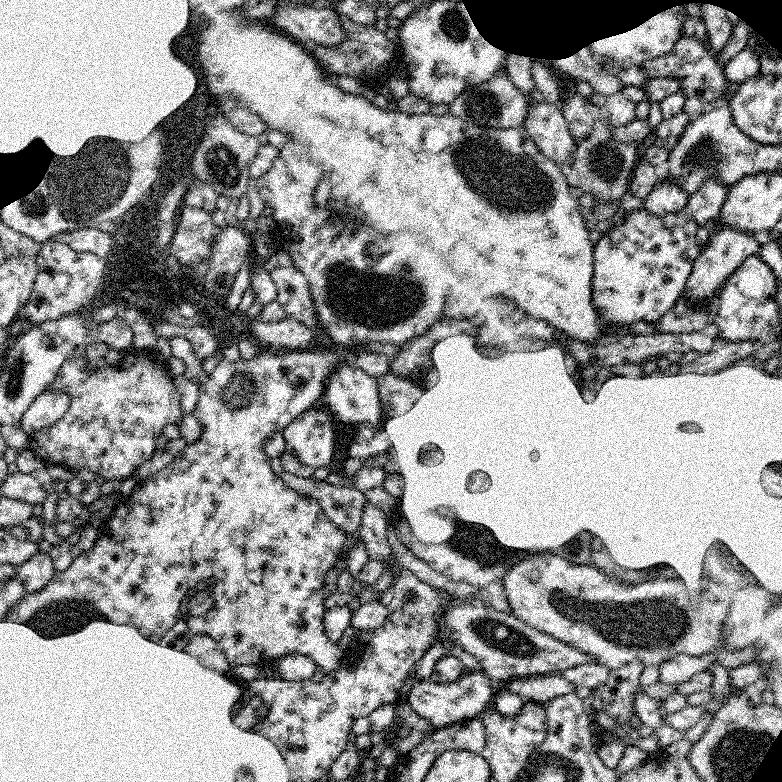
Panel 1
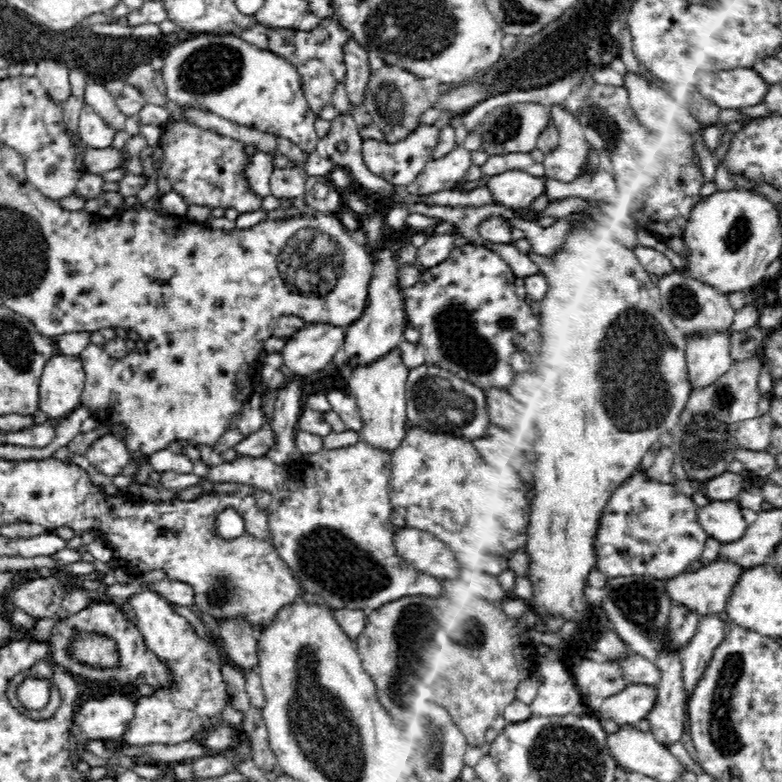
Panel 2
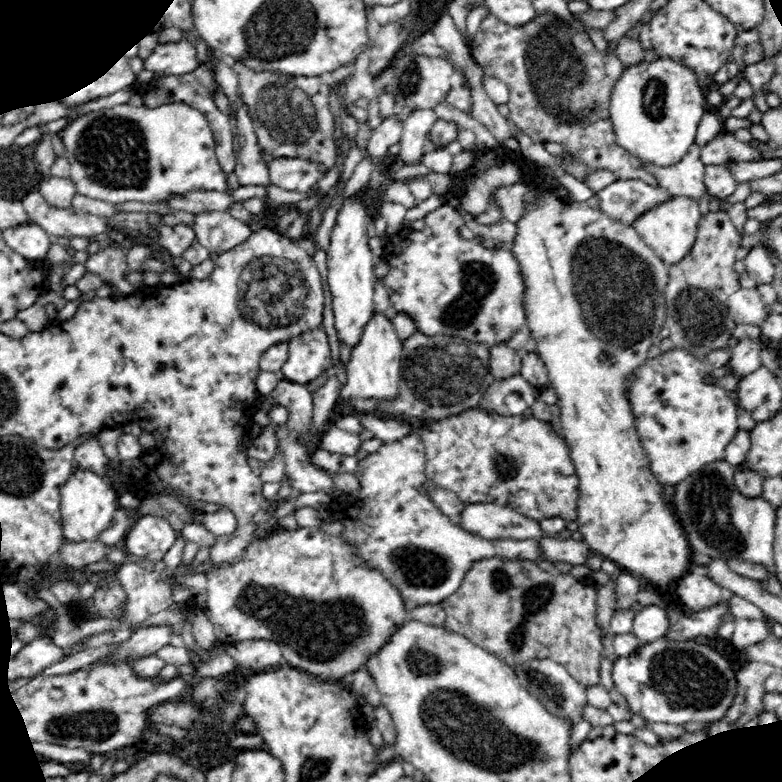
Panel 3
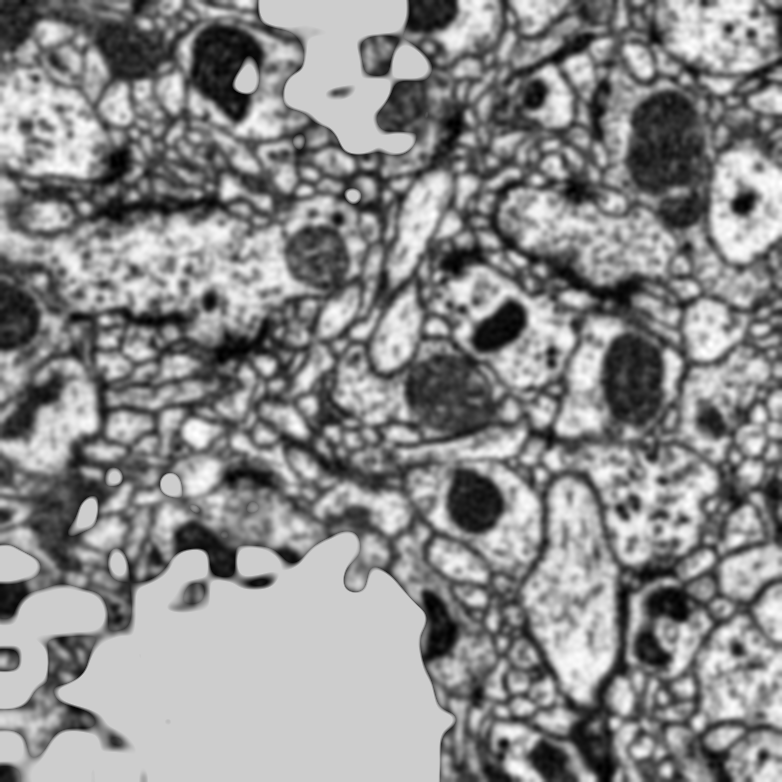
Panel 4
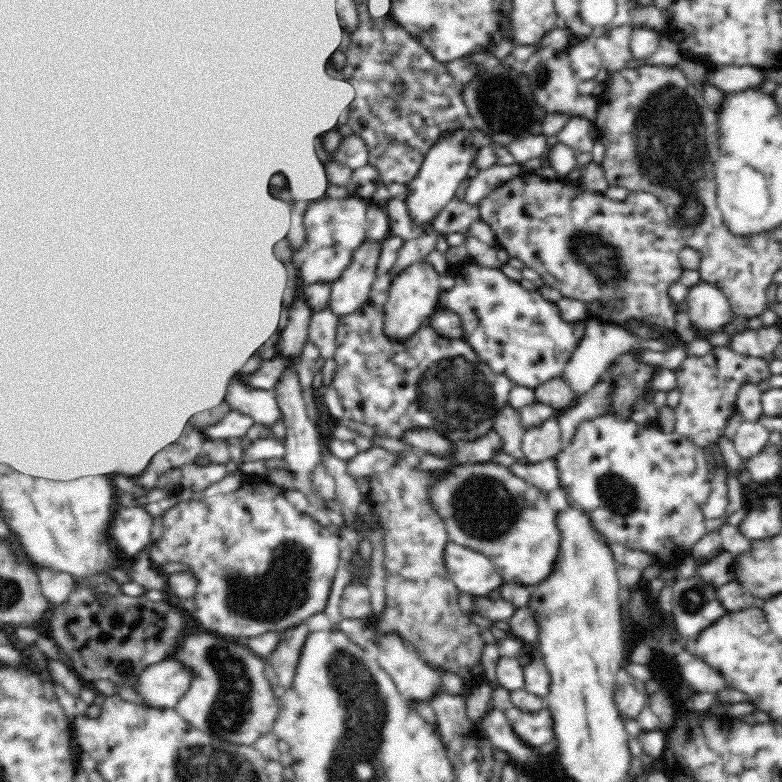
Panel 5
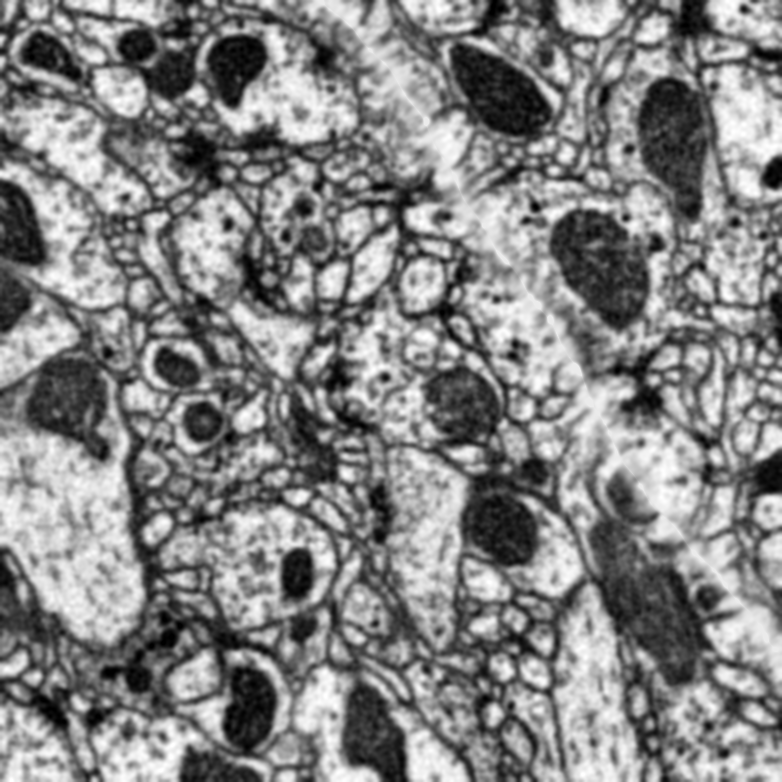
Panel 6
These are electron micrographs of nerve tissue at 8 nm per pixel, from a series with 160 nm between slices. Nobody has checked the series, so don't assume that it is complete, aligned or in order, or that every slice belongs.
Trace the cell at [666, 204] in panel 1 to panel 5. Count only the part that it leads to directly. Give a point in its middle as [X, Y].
[767, 522]

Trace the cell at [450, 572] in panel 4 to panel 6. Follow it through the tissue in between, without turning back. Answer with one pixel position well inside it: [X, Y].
[487, 585]

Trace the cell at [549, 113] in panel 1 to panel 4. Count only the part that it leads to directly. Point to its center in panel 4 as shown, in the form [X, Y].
[710, 329]

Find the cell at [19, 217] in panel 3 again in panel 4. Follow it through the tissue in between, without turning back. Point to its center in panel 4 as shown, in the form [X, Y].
[97, 75]

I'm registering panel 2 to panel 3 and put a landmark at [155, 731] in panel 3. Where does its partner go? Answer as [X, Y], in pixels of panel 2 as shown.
[43, 629]

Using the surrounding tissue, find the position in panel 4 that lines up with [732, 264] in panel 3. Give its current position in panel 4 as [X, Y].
[755, 398]

